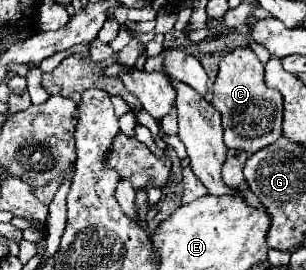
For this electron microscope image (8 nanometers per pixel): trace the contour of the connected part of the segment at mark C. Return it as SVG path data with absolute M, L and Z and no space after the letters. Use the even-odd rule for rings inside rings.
M248 46L234 48L220 60L210 104L222 116L224 142L228 148L254 154L282 136L282 94L266 86L264 64Z

